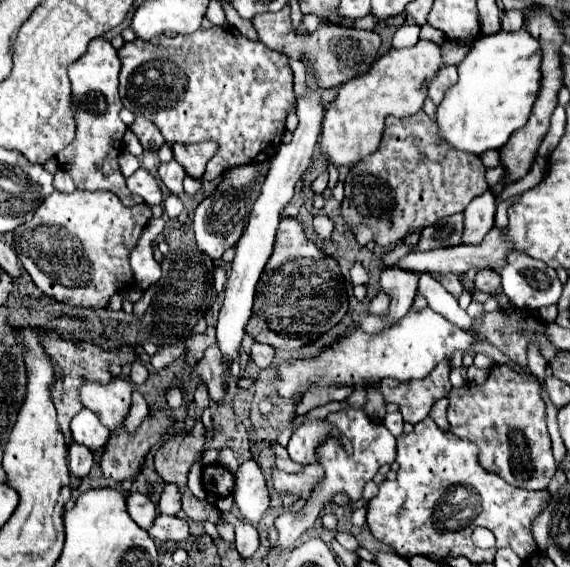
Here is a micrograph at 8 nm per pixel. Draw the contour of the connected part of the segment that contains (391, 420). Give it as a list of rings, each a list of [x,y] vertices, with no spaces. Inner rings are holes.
[[[392,412],[384,418],[384,426],[398,438],[402,434],[402,426],[404,426],[404,420],[402,420],[402,414],[400,412]]]

